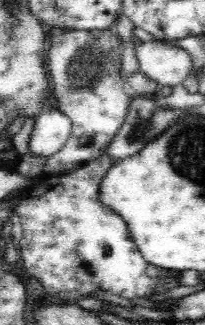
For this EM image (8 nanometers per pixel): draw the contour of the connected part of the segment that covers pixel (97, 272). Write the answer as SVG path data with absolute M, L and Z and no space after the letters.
M101 156L65 174L41 177L18 201L16 212L23 233L17 243L21 259L26 271L38 279L48 296L76 304L82 298L94 298L100 291L104 291L134 303L146 303L151 296L167 294L169 289L179 286L179 281L176 281L178 271L165 270L147 263L134 245L125 220L101 204L97 191L100 191L101 179L105 171L112 167L112 163L109 156Z

